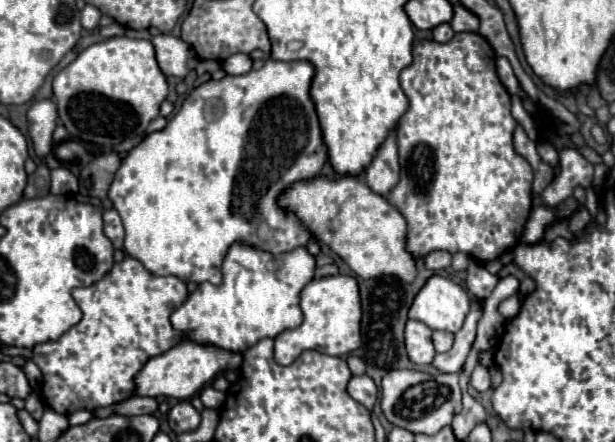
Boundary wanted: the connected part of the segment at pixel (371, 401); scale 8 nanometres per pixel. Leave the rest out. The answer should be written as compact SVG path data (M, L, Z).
M368 375L352 377L352 379L350 379L350 383L348 383L348 393L350 393L358 403L362 403L364 407L368 407L370 411L374 409L376 399L378 399L376 383L374 383Z

